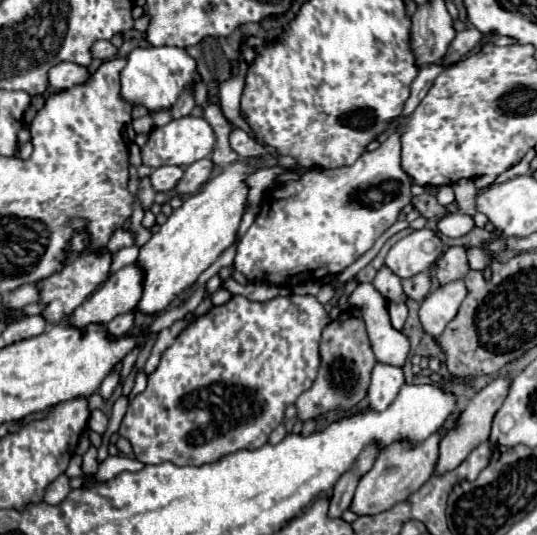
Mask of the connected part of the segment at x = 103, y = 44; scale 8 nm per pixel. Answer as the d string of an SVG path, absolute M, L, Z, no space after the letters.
M107 40L96 41L92 47L94 59L100 59L100 61L110 61L116 57L116 53L118 53L118 49Z

